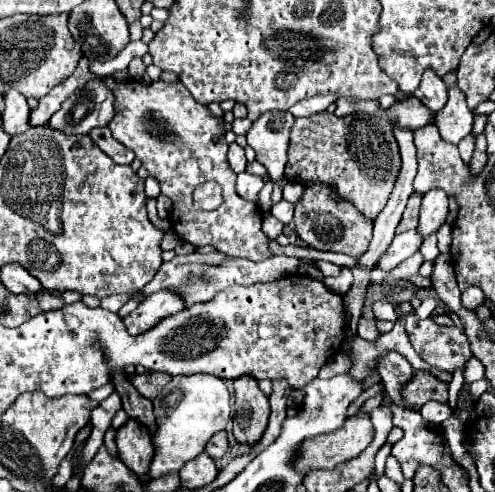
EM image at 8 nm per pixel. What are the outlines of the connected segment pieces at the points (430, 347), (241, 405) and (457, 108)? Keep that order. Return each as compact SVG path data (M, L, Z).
M389 299L389 303L403 321L411 345L429 365L453 373L457 367L465 367L465 363L473 357L469 341L461 329L439 327L431 317L419 319L415 313L401 313L399 303L393 299Z
M249 375L235 379L235 415L233 435L241 445L255 445L269 421L269 401Z
M453 87L449 89L449 101L441 113L437 113L437 129L441 137L453 145L457 145L463 137L471 133L473 113L465 103L465 95Z

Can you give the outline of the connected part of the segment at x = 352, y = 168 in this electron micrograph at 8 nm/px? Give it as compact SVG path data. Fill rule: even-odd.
M321 111L305 119L295 119L293 123L285 179L301 183L303 187L311 183L329 185L341 199L353 203L371 221L385 209L399 169L399 145L393 137L393 127L383 115L355 113L349 117L335 117L333 113Z

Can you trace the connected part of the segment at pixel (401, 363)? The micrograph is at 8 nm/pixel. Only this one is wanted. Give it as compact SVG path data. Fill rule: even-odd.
M389 351L377 357L377 371L381 375L385 393L391 397L391 401L399 407L405 407L405 401L401 401L401 389L409 381L409 377L413 377L413 369L409 361L403 355Z

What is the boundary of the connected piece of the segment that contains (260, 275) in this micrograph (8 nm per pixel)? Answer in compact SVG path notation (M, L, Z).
M213 251L213 253L207 253L207 255L201 255L201 253L177 255L175 259L161 265L157 275L149 281L149 285L143 287L141 295L149 297L149 295L153 295L161 289L171 289L185 301L185 307L191 307L195 303L211 301L219 291L225 291L227 287L233 287L233 285L245 285L247 287L247 285L253 285L257 281L275 281L275 279L281 279L281 277L287 277L287 275L295 275L297 265L299 265L299 259L287 257L287 255L269 257L261 263L255 263L251 259L229 257L221 251Z

